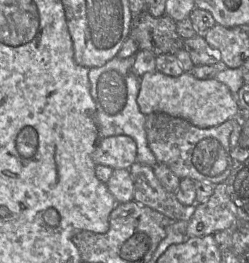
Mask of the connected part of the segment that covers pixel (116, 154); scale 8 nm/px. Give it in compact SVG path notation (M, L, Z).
M117 135L101 138L94 153L95 165L112 169L128 169L136 162L137 144L129 136Z

